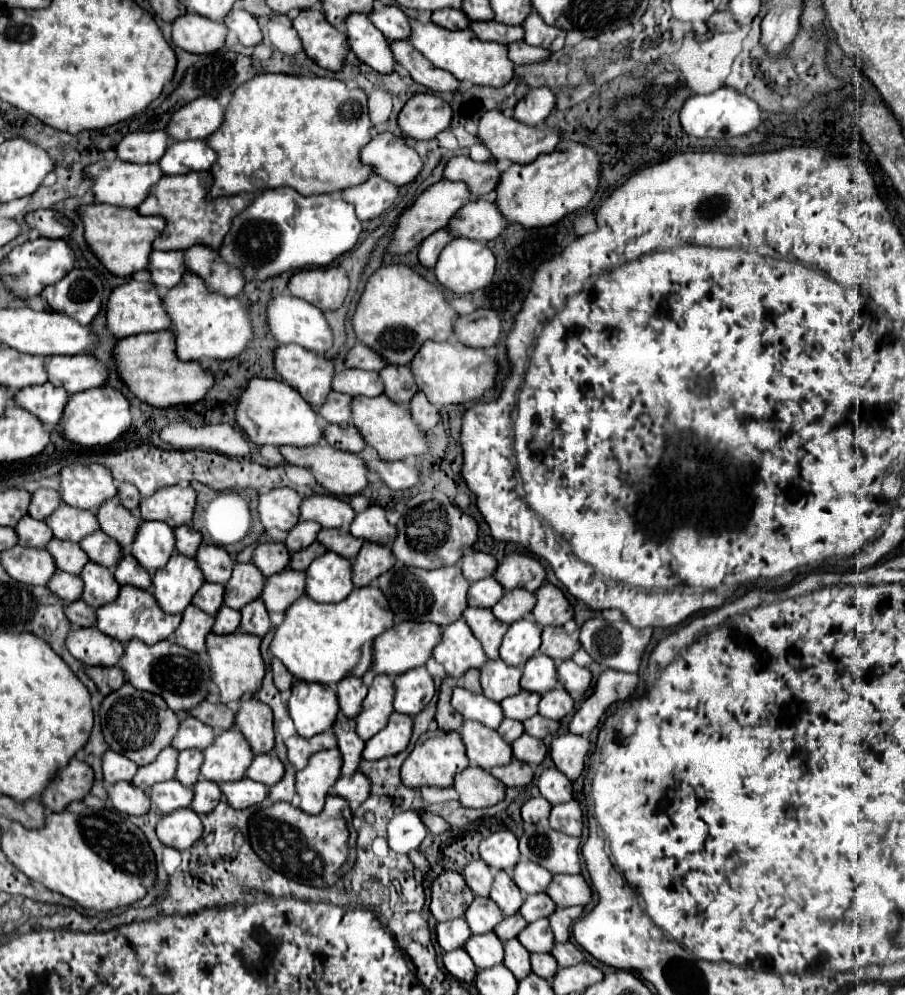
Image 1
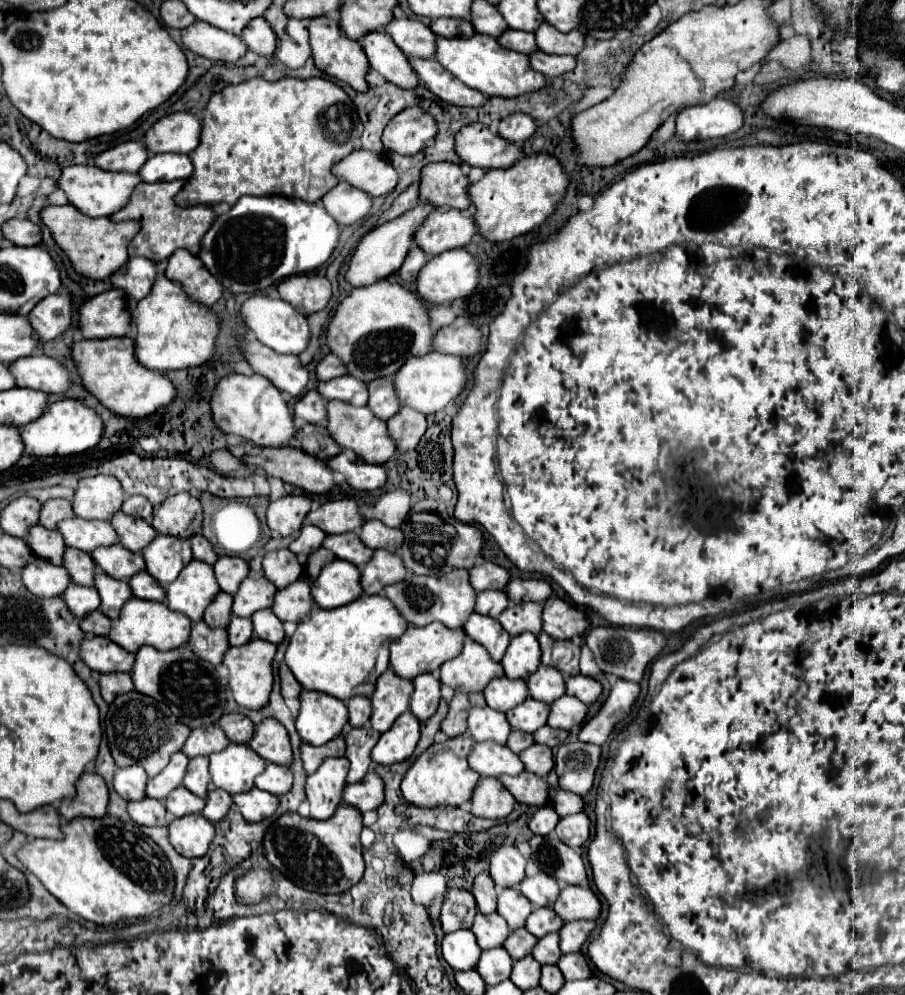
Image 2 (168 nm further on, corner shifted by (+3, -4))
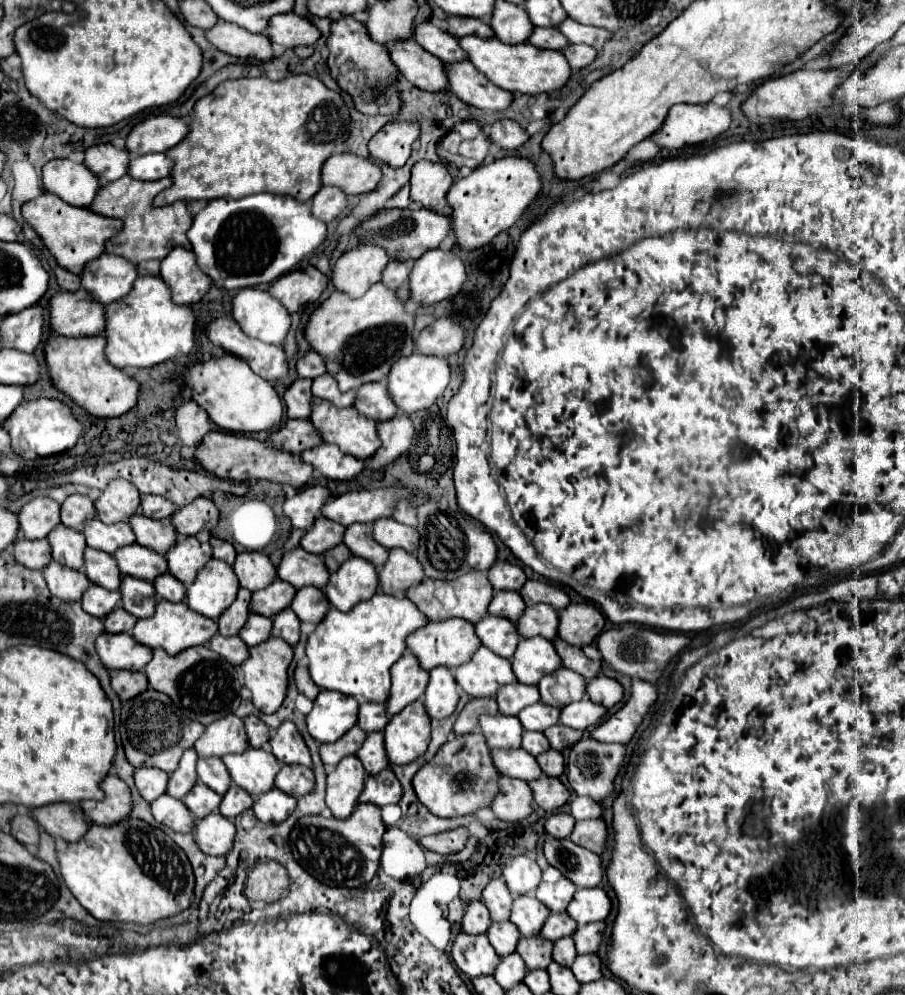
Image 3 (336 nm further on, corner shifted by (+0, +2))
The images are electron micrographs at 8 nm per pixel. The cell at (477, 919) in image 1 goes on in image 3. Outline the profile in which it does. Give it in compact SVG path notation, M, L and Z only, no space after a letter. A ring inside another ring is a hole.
M493 922L487 938L491 942L491 946L497 950L499 956L507 956L511 952L517 950L517 942L519 942L519 930L515 928L515 924L511 922Z

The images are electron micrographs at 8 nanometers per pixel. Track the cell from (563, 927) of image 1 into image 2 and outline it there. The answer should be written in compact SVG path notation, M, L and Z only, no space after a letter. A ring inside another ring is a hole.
M572 920L566 922L560 928L560 950L564 954L568 952L578 952L582 948L582 944L586 942L586 938L590 936L590 932L594 930L594 920Z

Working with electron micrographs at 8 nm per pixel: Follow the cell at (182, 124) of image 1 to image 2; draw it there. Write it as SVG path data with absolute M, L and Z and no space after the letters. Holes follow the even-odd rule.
M174 112L160 118L144 136L150 154L162 152L192 152L200 142L202 122L190 112Z

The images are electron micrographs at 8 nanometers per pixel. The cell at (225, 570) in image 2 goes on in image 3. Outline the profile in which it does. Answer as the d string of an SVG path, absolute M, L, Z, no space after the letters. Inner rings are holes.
M261 552L237 554L233 570L235 570L241 586L249 588L251 592L267 588L277 578L277 568L269 560L269 556L261 554Z

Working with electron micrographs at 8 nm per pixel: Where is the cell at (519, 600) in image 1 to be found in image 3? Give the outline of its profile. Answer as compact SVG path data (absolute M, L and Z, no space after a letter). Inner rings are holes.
M539 604L539 606L529 606L523 616L517 622L517 630L523 638L533 638L541 636L547 640L557 638L559 630L559 618L557 610L549 604Z

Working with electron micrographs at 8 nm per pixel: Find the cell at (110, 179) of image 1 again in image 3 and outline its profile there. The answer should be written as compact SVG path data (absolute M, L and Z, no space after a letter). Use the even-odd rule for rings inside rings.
M67 158L49 160L43 166L45 192L57 194L71 206L85 208L93 202L99 190L99 178L95 178L83 164L75 164Z

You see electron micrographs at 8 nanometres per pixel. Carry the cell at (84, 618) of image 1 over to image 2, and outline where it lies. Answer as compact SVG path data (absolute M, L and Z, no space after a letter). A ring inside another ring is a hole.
M94 610L90 614L86 614L82 620L80 620L80 628L84 630L86 636L106 636L108 630L110 630L110 624L112 620L106 618L102 612Z

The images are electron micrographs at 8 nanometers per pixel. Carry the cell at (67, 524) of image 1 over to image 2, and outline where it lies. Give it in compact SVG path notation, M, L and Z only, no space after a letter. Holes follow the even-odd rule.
M66 518L58 524L66 546L92 552L98 546L110 546L116 542L116 532L110 522L104 520L84 520L84 518Z

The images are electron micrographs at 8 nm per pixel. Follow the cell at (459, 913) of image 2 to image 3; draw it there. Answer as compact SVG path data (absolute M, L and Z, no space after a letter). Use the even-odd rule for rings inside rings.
M473 900L465 906L463 916L463 932L465 934L487 934L487 928L491 926L491 916L487 912L487 906L479 900Z

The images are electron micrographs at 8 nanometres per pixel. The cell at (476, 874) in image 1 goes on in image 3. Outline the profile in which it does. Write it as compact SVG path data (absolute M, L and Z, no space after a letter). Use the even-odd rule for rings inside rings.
M503 878L491 880L491 882L485 886L485 890L483 890L483 902L485 902L485 906L489 908L493 922L509 920L513 898L511 898L511 894L509 894Z

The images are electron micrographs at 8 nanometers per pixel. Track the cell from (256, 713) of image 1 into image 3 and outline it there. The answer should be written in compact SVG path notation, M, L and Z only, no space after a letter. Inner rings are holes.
M283 722L277 730L271 732L271 752L281 764L301 764L301 766L313 766L309 748L305 746L301 734L297 732L293 722Z

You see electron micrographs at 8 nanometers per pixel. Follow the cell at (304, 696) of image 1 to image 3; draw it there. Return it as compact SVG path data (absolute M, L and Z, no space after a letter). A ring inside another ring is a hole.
M321 690L319 696L313 702L313 710L307 714L309 734L317 742L323 742L323 744L325 742L335 742L339 736L347 734L357 724L357 710L359 710L359 702L353 696L343 696L341 692Z

